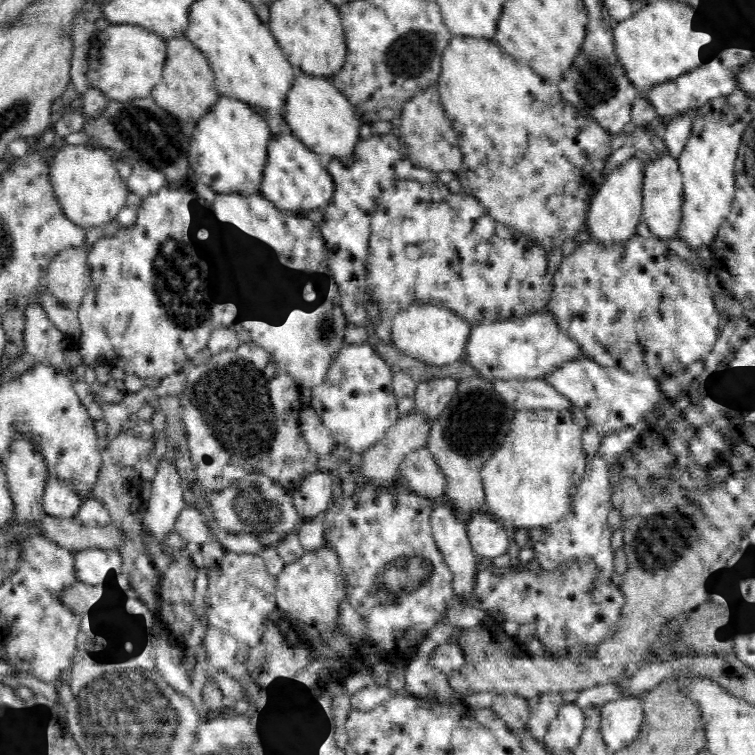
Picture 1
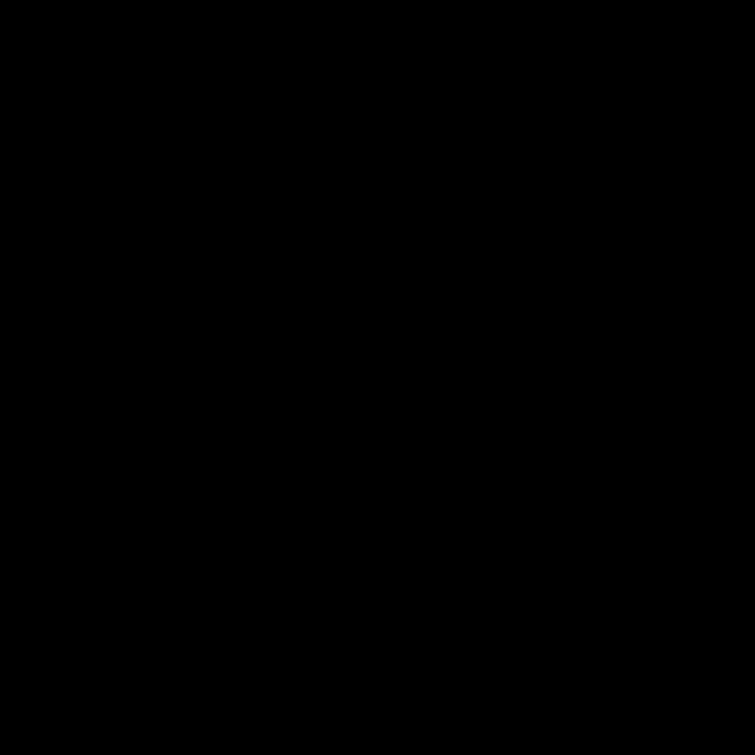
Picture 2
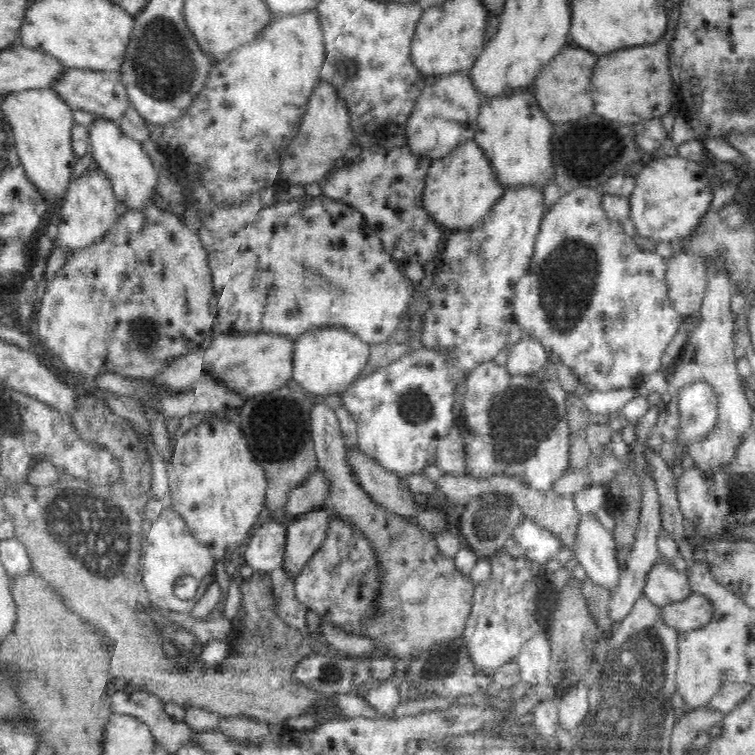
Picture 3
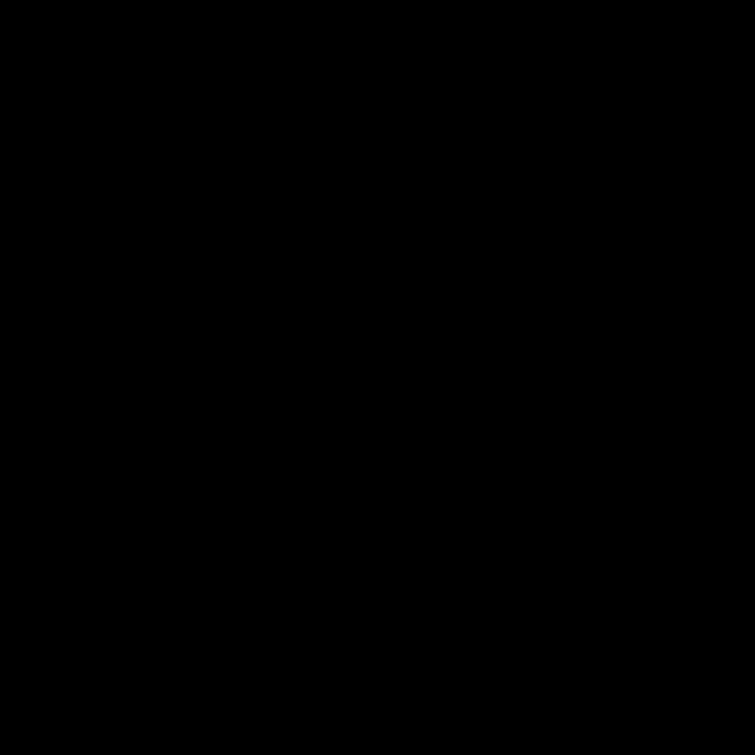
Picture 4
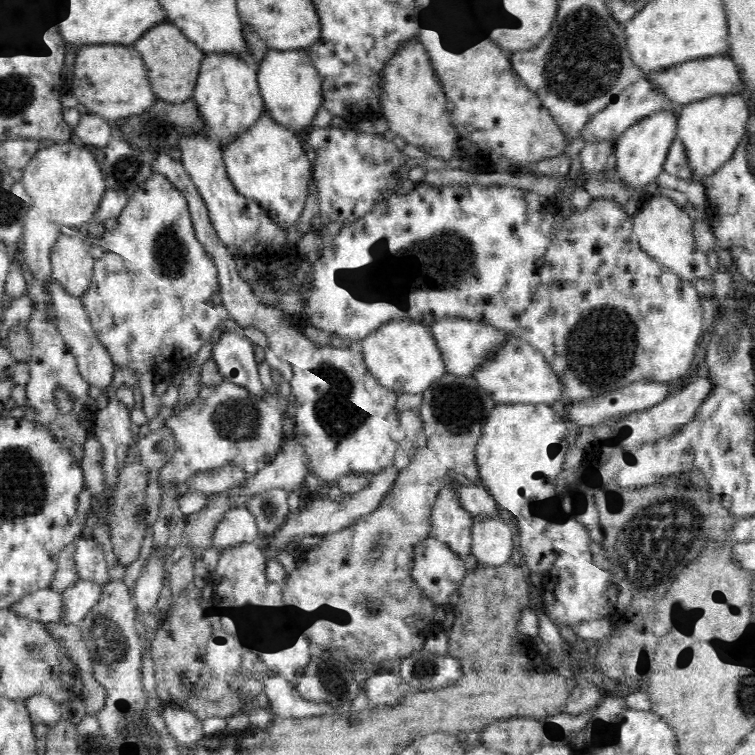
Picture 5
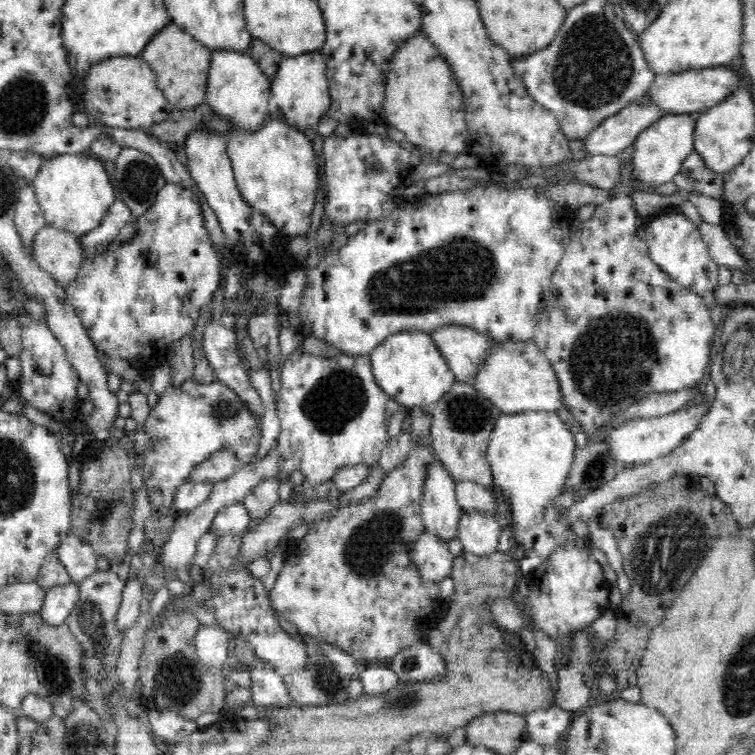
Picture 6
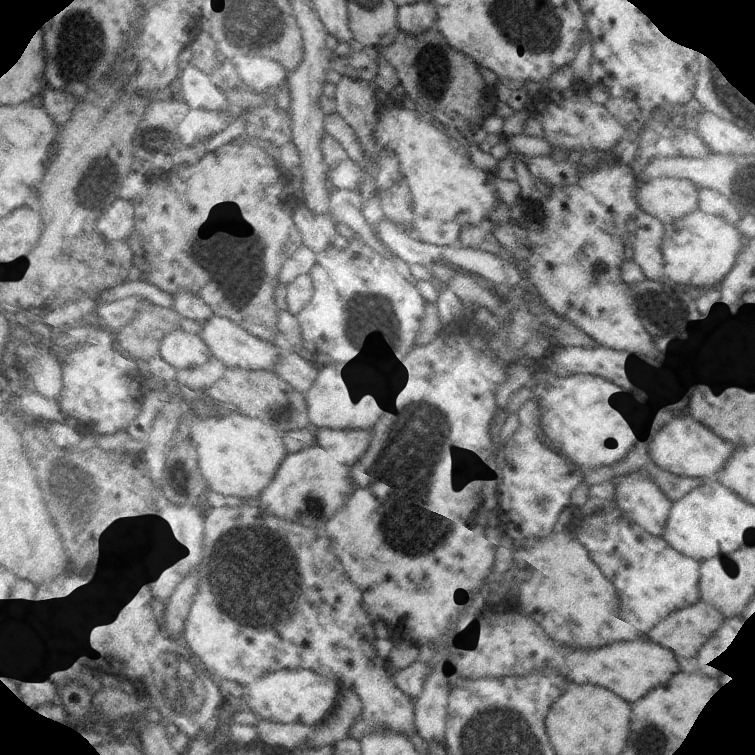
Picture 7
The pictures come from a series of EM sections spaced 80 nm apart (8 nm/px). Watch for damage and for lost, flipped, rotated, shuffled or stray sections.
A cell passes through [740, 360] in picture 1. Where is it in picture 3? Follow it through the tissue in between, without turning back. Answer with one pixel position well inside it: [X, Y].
[20, 371]

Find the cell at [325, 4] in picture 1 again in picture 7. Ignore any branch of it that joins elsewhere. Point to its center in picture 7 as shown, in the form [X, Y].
[710, 520]

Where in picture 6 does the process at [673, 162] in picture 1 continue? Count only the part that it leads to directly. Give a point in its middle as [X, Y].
[674, 243]

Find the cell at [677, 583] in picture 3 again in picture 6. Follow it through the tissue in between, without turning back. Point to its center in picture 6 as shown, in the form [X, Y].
[59, 602]

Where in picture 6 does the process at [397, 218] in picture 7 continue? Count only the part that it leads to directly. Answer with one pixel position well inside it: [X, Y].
[221, 466]

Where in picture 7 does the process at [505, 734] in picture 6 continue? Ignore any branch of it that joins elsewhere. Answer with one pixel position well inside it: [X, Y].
[13, 238]

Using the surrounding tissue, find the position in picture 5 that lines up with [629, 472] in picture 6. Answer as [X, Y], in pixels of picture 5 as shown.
[618, 465]

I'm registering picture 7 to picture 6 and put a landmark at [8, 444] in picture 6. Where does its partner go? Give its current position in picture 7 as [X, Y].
[546, 42]

